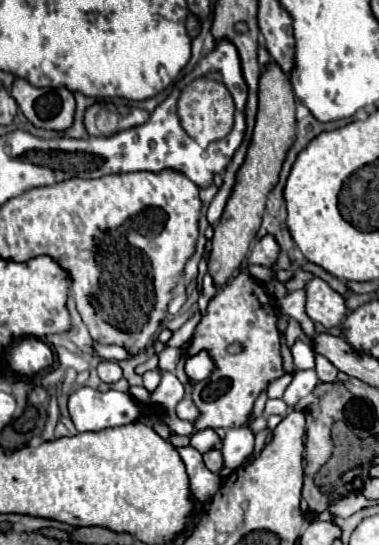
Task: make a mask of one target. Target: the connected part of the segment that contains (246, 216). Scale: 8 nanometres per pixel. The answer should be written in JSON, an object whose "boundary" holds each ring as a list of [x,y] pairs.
{"boundary":[[[269,63],[259,79],[259,113],[257,113],[251,145],[245,163],[237,173],[237,183],[231,193],[231,199],[219,223],[215,225],[215,235],[211,239],[213,247],[209,255],[209,275],[213,277],[215,287],[223,287],[233,277],[233,273],[241,267],[249,251],[249,245],[255,239],[255,233],[259,231],[267,195],[277,185],[281,165],[293,141],[295,141],[295,95],[291,89],[291,81],[279,69],[279,65]]]}

